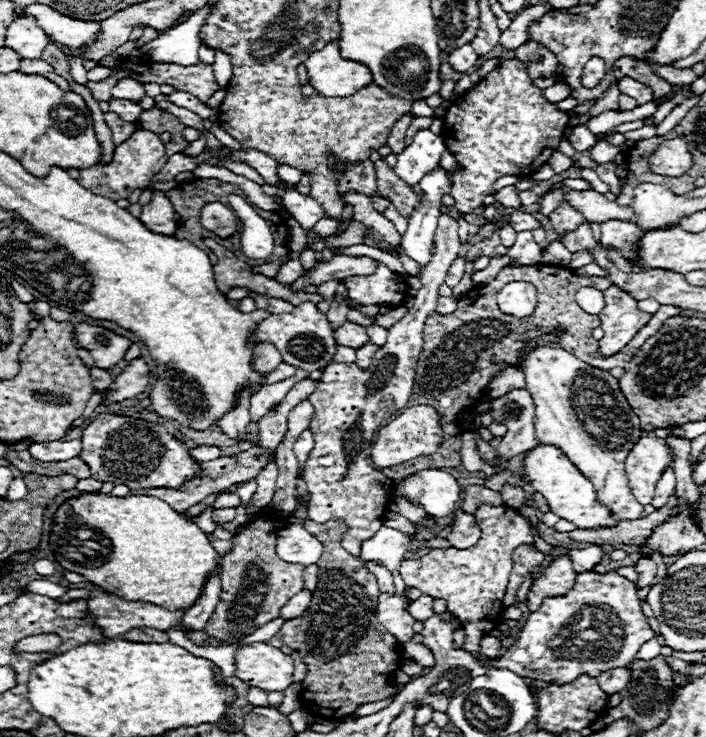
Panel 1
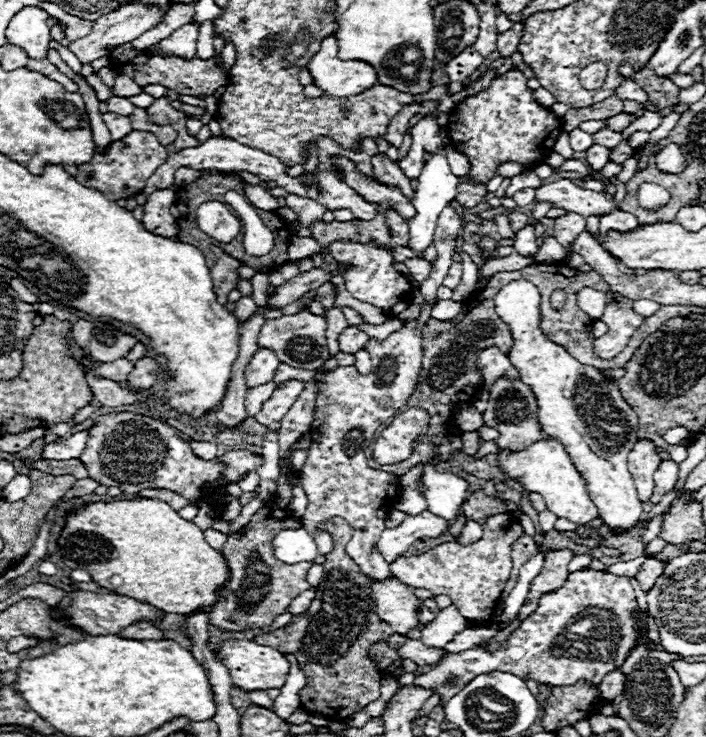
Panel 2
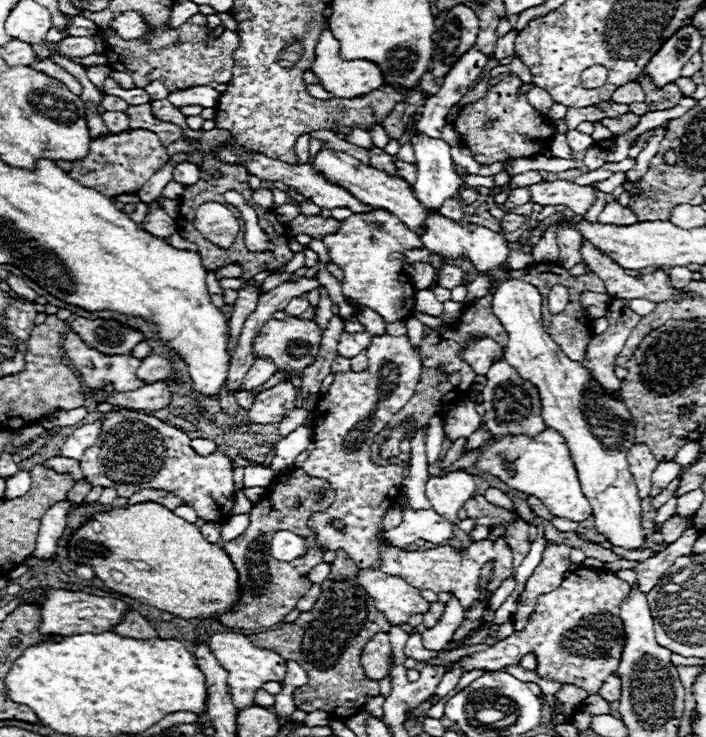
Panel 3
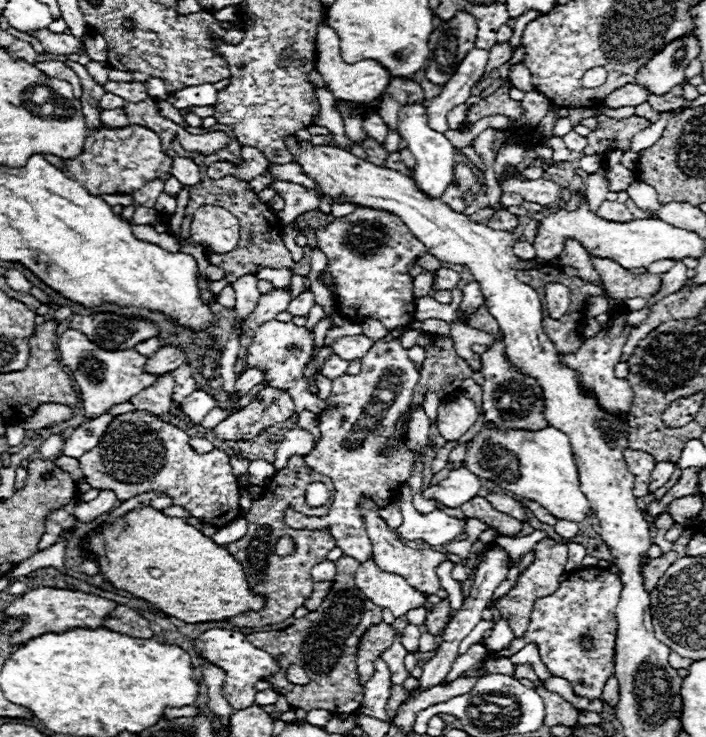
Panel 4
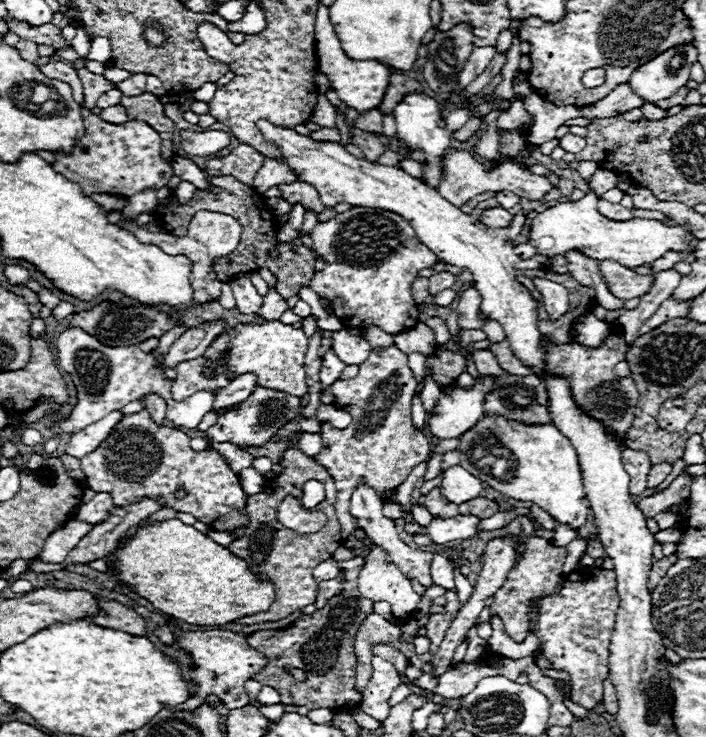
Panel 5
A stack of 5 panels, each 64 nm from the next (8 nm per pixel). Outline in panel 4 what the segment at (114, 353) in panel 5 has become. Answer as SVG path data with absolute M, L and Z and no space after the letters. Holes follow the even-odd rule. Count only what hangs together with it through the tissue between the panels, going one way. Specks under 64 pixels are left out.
M68 328L60 338L58 338L58 352L60 352L60 362L70 368L72 378L76 380L80 388L80 400L82 400L82 416L86 420L92 420L96 416L106 414L108 408L128 402L136 392L142 392L144 388L150 388L156 384L160 376L152 376L144 372L146 368L146 356L138 354L134 348L128 350L102 350L98 344L88 340L80 330Z

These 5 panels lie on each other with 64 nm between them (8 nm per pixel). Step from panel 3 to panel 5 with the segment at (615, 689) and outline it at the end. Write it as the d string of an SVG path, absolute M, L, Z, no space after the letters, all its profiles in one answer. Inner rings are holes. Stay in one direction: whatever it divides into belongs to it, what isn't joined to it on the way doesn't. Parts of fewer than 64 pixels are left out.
M604 680L604 698L602 698L604 710L608 714L616 714L618 712L618 698L616 698L616 690L612 686L610 680Z

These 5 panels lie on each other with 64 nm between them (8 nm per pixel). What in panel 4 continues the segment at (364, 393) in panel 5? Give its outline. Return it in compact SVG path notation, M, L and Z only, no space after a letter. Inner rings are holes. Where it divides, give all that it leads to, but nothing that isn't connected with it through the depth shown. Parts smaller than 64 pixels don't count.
M394 338L390 342L374 342L374 346L362 360L360 374L344 374L332 382L332 394L326 400L330 408L328 412L320 414L320 440L304 460L316 472L332 478L336 496L326 516L304 516L302 512L286 508L284 522L288 522L290 528L340 528L340 532L332 532L338 548L342 548L358 562L366 562L372 556L372 542L366 534L364 520L356 510L356 500L358 496L368 494L376 504L388 504L396 490L410 478L418 452L410 450L408 444L396 446L396 450L386 456L382 454L382 450L390 448L388 442L396 432L398 418L410 408L418 378L420 374L410 362L408 350L404 350L400 340ZM340 416L344 416L346 422L340 422Z

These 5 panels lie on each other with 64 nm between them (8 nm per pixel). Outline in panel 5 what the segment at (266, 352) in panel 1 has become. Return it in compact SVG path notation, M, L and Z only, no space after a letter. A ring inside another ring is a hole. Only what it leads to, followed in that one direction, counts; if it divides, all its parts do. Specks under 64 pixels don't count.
M242 374L238 378L234 378L226 388L220 388L214 392L214 412L220 412L224 408L242 404L252 390L256 388L256 376L254 374Z

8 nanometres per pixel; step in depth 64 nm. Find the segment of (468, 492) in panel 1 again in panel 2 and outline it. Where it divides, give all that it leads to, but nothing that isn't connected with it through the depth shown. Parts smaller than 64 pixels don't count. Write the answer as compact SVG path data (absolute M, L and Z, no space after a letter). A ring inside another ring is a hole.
M482 490L480 492L474 492L468 496L468 500L460 506L460 512L470 518L470 520L476 520L478 524L484 524L484 520L488 516L496 516L500 512L508 512L508 506L500 500L494 500L490 496L486 496Z

